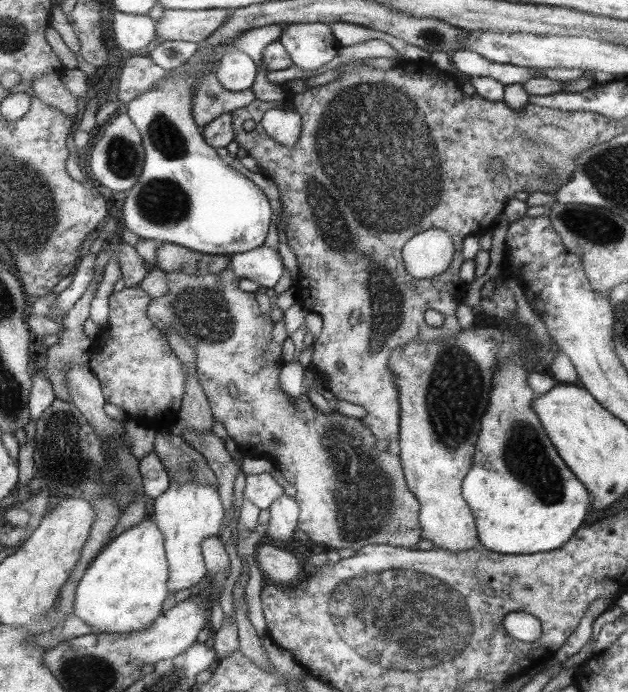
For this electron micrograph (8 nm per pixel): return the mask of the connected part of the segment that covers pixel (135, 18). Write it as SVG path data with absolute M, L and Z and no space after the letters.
M113 10L110 29L113 29L116 44L128 52L138 54L156 40L158 26L148 14L128 14Z

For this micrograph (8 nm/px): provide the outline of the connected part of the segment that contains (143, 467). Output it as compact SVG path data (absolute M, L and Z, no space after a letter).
M155 452L148 453L140 460L139 469L142 475L142 487L147 498L158 498L168 490L171 478Z

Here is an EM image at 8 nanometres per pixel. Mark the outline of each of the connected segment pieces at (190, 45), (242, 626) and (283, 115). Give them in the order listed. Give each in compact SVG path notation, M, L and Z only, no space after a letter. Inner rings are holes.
M168 40L154 47L149 58L168 73L185 65L196 51L198 51L198 45L192 41Z
M244 598L237 604L236 623L239 635L239 649L244 653L244 658L250 659L268 672L276 673L277 668L271 663L271 658L261 646L262 640L257 636L256 629L248 619L247 606Z
M270 109L263 115L261 128L278 144L294 147L302 133L301 117L284 109Z

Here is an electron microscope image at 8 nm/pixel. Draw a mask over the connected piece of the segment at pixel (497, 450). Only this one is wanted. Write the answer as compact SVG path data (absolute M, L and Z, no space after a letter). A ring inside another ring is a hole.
M508 361L498 367L494 375L491 406L484 413L482 430L471 470L463 480L463 497L476 512L476 524L480 524L479 541L491 550L507 555L533 554L555 551L578 531L590 510L590 493L583 482L571 471L552 444L547 429L536 415L531 404L535 389L527 382L524 363Z

